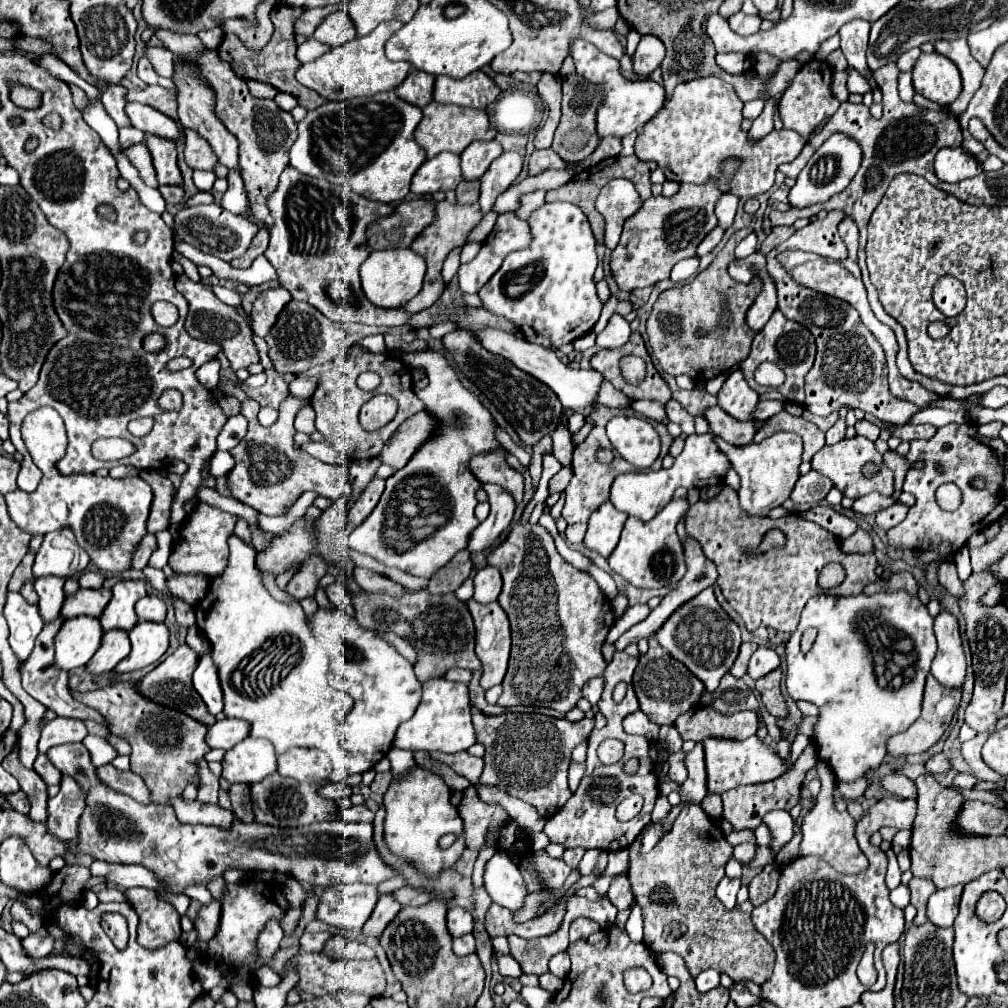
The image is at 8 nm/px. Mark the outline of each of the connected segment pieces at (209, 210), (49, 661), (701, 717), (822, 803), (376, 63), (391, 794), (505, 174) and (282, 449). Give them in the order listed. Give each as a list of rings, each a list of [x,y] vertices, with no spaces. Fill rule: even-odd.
[[[210,203],[210,205],[180,209],[174,215],[174,231],[182,241],[198,247],[200,251],[216,255],[222,261],[232,261],[232,259],[242,257],[246,253],[246,249],[250,247],[250,241],[260,231],[260,227],[250,223],[242,215],[234,215],[226,209],[222,209],[218,203]]]
[[[58,615],[52,623],[44,625],[44,629],[40,631],[40,635],[36,637],[36,647],[32,651],[32,655],[26,659],[26,663],[22,665],[22,687],[36,699],[40,701],[46,709],[54,711],[56,715],[62,715],[62,717],[76,717],[76,719],[94,719],[98,723],[102,723],[102,717],[98,715],[98,711],[90,709],[88,705],[84,703],[78,703],[74,697],[70,697],[70,687],[68,687],[68,673],[58,669],[54,665],[54,637],[58,633],[58,629],[62,627],[64,619],[62,615]]]
[[[700,707],[686,711],[678,717],[678,733],[682,741],[698,741],[706,737],[730,737],[730,739],[744,739],[756,733],[758,717],[754,711],[740,711],[732,715],[718,713],[712,707]]]
[[[818,761],[815,766],[819,780],[821,782],[821,790],[816,799],[816,805],[804,815],[802,821],[802,845],[800,845],[800,855],[818,855],[822,859],[826,859],[836,871],[840,873],[862,873],[866,869],[866,857],[860,851],[856,839],[854,839],[854,827],[856,821],[850,817],[850,813],[840,813],[834,807],[834,790],[836,789],[835,775],[830,767],[823,761]]]
[[[384,21],[380,23],[372,33],[364,37],[356,37],[348,41],[346,45],[330,49],[326,55],[320,59],[314,59],[306,65],[302,65],[296,71],[298,83],[302,83],[308,89],[314,89],[328,101],[344,101],[344,99],[354,99],[354,97],[370,97],[380,91],[396,89],[408,75],[410,63],[394,63],[384,55],[384,43],[390,39],[394,31],[402,27],[400,21]]]
[[[414,765],[410,771],[404,775],[398,775],[392,779],[388,791],[384,793],[384,807],[386,807],[386,821],[384,821],[384,839],[388,847],[412,861],[412,865],[420,871],[424,871],[428,877],[438,875],[440,871],[452,867],[462,851],[462,819],[458,811],[450,805],[450,789],[446,783],[434,775],[432,771]],[[454,833],[458,835],[456,843],[450,845],[448,849],[440,849],[438,841],[442,835]]]
[[[506,151],[488,167],[488,171],[480,179],[482,193],[480,193],[478,203],[482,207],[482,213],[488,213],[492,209],[496,197],[512,185],[512,181],[522,171],[522,163],[524,163],[524,159],[522,159],[520,153]]]
[[[288,395],[280,403],[280,419],[270,429],[262,427],[256,419],[260,409],[257,401],[249,399],[241,403],[241,414],[248,420],[248,430],[246,437],[230,451],[236,465],[228,473],[228,487],[238,501],[250,505],[258,513],[282,515],[306,491],[314,491],[316,495],[332,499],[332,501],[342,495],[348,495],[350,481],[348,481],[346,465],[322,463],[322,461],[314,459],[312,455],[308,455],[306,451],[302,451],[294,443],[294,435],[296,435],[294,417],[308,403],[310,403],[310,399]]]

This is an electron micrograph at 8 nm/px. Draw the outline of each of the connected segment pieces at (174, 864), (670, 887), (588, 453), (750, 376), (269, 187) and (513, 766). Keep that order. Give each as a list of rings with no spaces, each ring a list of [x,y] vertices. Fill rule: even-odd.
[[[82,743],[52,747],[48,755],[64,775],[74,775],[86,791],[86,809],[80,819],[80,849],[106,863],[144,865],[160,879],[166,879],[166,883],[174,883],[174,887],[168,887],[172,893],[180,893],[178,887],[188,887],[190,883],[204,885],[206,879],[222,875],[228,867],[292,873],[298,881],[320,887],[338,883],[378,885],[398,875],[382,861],[372,839],[372,823],[344,823],[336,819],[312,823],[302,827],[302,831],[240,821],[234,821],[230,831],[208,825],[184,825],[176,819],[170,805],[144,805],[102,785]]]
[[[686,803],[668,831],[666,839],[662,839],[650,853],[642,855],[642,841],[634,841],[630,851],[630,883],[636,895],[636,903],[642,907],[644,915],[644,943],[652,951],[674,951],[684,961],[688,971],[696,977],[706,969],[716,969],[718,973],[726,973],[734,983],[752,981],[762,985],[770,979],[774,967],[774,949],[768,941],[754,929],[750,913],[728,911],[718,903],[714,893],[718,881],[724,877],[724,865],[732,855],[732,845],[724,839],[722,831],[714,821],[708,821],[708,815],[696,803]]]
[[[594,407],[594,411],[590,413],[590,421],[594,421],[594,429],[590,431],[590,435],[580,443],[576,445],[574,449],[574,461],[572,461],[572,471],[574,471],[574,477],[570,481],[570,485],[566,487],[564,495],[566,495],[566,503],[564,503],[564,509],[562,509],[562,517],[568,521],[568,523],[586,523],[590,513],[602,505],[606,499],[608,499],[608,493],[610,493],[610,485],[612,481],[616,479],[616,475],[620,473],[626,473],[626,471],[632,471],[630,463],[624,461],[624,459],[618,459],[618,453],[612,449],[608,437],[606,437],[606,423],[613,417],[618,415],[632,415],[631,407],[628,408],[608,408],[608,407]],[[600,445],[610,445],[610,451],[614,455],[612,463],[610,465],[604,465],[596,459],[596,453],[598,453],[598,447]]]
[[[776,309],[774,315],[770,317],[770,321],[766,323],[766,327],[754,337],[752,351],[750,351],[748,359],[742,361],[742,373],[746,373],[748,385],[750,385],[756,393],[762,393],[764,387],[756,385],[756,381],[754,381],[754,369],[756,369],[762,361],[774,361],[774,363],[786,373],[786,383],[782,383],[782,385],[778,387],[778,391],[784,393],[786,399],[792,401],[792,403],[804,403],[804,377],[806,377],[806,373],[810,371],[810,367],[812,367],[812,363],[814,363],[814,355],[816,355],[816,343],[814,343],[812,333],[810,333],[804,325],[786,319],[786,317]]]
[[[216,51],[182,59],[194,59],[202,67],[202,75],[206,75],[206,79],[210,79],[212,87],[216,89],[216,115],[240,143],[238,162],[250,211],[258,221],[270,227],[272,219],[270,211],[266,211],[266,195],[278,187],[278,177],[288,167],[288,151],[296,141],[296,123],[292,115],[282,111],[274,99],[252,99],[246,81],[238,79],[234,71],[230,71],[230,65],[218,59]]]
[[[472,707],[472,721],[478,743],[486,747],[480,783],[496,785],[512,797],[532,803],[532,807],[546,819],[562,809],[572,795],[566,779],[570,753],[578,743],[588,739],[594,729],[594,719],[570,723],[568,719],[554,719],[540,713],[504,713],[498,717],[486,717]]]

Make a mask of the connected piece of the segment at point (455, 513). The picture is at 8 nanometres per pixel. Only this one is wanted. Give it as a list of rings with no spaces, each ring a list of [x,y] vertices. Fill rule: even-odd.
[[[406,351],[404,353],[404,363],[409,367],[424,367],[426,375],[428,375],[428,387],[416,391],[418,399],[424,403],[426,411],[430,411],[438,421],[440,421],[440,429],[438,435],[430,441],[426,441],[426,445],[422,445],[414,459],[410,459],[410,463],[400,469],[392,479],[396,483],[406,483],[408,479],[420,477],[420,475],[430,475],[440,487],[446,489],[448,497],[450,497],[450,519],[444,527],[440,527],[430,539],[416,543],[410,551],[404,553],[396,553],[394,549],[388,549],[383,538],[385,510],[372,511],[358,527],[354,527],[354,531],[348,535],[348,547],[366,553],[370,557],[374,557],[376,561],[388,565],[388,567],[398,567],[406,573],[412,573],[416,577],[424,577],[430,579],[440,567],[444,567],[458,551],[466,549],[470,533],[480,525],[480,521],[474,515],[474,507],[478,505],[476,501],[476,489],[482,487],[482,483],[478,483],[478,479],[474,479],[474,475],[470,475],[468,463],[470,463],[470,455],[482,453],[482,451],[490,451],[494,447],[498,447],[498,441],[494,437],[494,419],[490,415],[490,411],[468,391],[464,389],[464,385],[460,383],[454,367],[450,365],[450,361],[440,353],[440,351]]]

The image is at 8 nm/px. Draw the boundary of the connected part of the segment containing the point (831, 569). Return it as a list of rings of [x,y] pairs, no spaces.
[[[832,563],[832,565],[826,565],[822,571],[820,571],[820,577],[818,577],[818,585],[822,589],[832,589],[836,585],[842,583],[842,565],[840,563]]]

